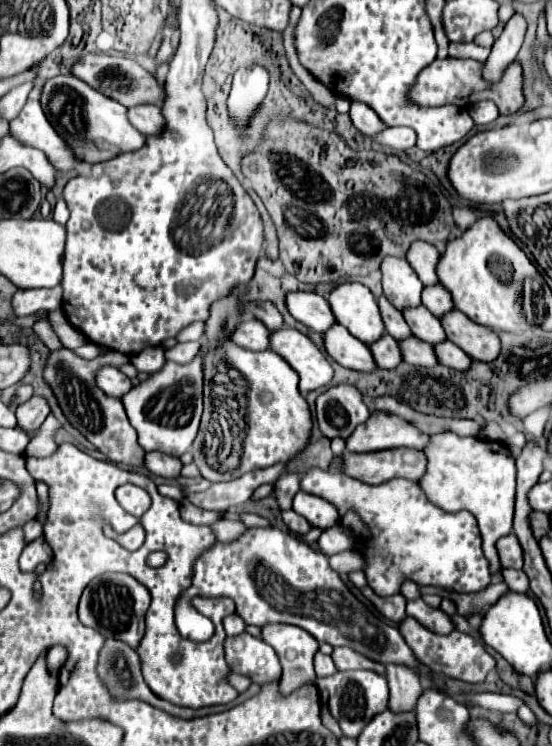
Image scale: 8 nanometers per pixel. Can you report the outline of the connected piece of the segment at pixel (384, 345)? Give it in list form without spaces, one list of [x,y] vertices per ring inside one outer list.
[[[385,334],[381,340],[377,340],[373,346],[369,346],[373,350],[373,356],[377,360],[379,368],[385,370],[393,370],[397,368],[403,360],[401,360],[401,348],[399,342],[395,338],[391,338],[389,334]]]

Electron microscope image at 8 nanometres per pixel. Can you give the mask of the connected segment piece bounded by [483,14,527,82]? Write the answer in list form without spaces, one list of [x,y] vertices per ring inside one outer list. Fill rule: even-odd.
[[[515,14],[507,22],[503,34],[493,44],[489,58],[483,62],[483,76],[487,78],[487,82],[499,82],[501,76],[505,74],[507,66],[513,64],[513,60],[517,58],[517,52],[523,44],[525,28],[527,28],[525,18],[519,14]]]

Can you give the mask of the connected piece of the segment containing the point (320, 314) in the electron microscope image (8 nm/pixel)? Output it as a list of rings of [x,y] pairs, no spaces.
[[[291,292],[287,296],[287,308],[295,320],[319,334],[325,334],[337,324],[329,302],[315,292]]]

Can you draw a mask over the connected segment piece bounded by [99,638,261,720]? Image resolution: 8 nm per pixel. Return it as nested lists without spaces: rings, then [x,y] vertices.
[[[111,638],[105,642],[105,646],[103,646],[103,650],[101,650],[99,676],[107,680],[107,686],[109,686],[109,690],[111,690],[111,694],[113,694],[113,696],[117,696],[117,698],[139,698],[139,700],[145,700],[145,702],[149,702],[151,706],[155,706],[155,708],[159,708],[159,710],[165,710],[165,712],[167,712],[167,714],[171,714],[171,716],[179,716],[179,718],[187,718],[187,720],[189,720],[189,718],[207,716],[207,714],[213,714],[213,712],[223,712],[225,710],[231,709],[232,707],[241,704],[241,702],[245,702],[247,698],[251,698],[253,694],[259,694],[259,690],[261,690],[261,686],[253,684],[253,686],[251,686],[251,690],[247,690],[247,692],[239,694],[239,698],[237,698],[237,700],[233,700],[233,702],[229,704],[207,706],[199,708],[199,710],[189,710],[189,708],[179,708],[179,706],[173,706],[173,704],[169,704],[169,702],[161,700],[159,696],[155,696],[155,694],[149,690],[149,686],[145,684],[145,680],[143,680],[143,674],[141,674],[139,654],[137,654],[135,650],[131,650],[131,648],[129,648],[125,642],[111,640]]]

